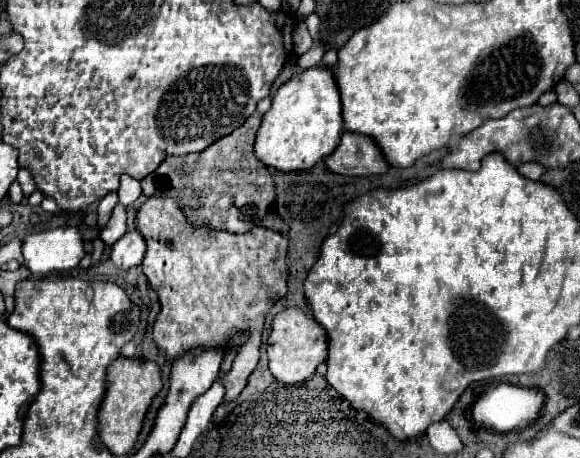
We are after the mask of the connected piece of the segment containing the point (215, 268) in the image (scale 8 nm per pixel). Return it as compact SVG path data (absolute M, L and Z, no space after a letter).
M148 197L136 211L136 229L142 233L148 245L142 271L148 277L148 283L156 289L162 305L162 311L154 323L154 341L168 361L176 361L180 355L184 355L184 351L190 353L196 347L220 347L224 339L228 339L228 347L224 347L226 351L230 349L234 337L248 333L248 339L236 351L232 367L218 373L218 381L226 389L224 401L236 399L258 365L264 317L272 305L286 295L288 239L282 233L264 227L254 227L244 235L210 229L202 231L186 221L184 211L180 211L180 205L172 197Z

